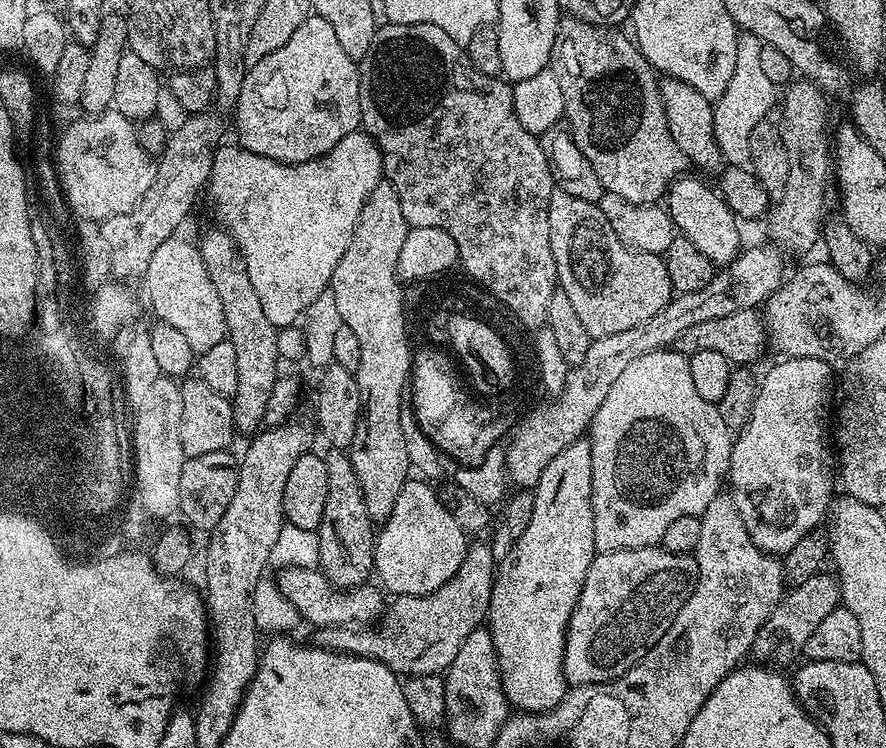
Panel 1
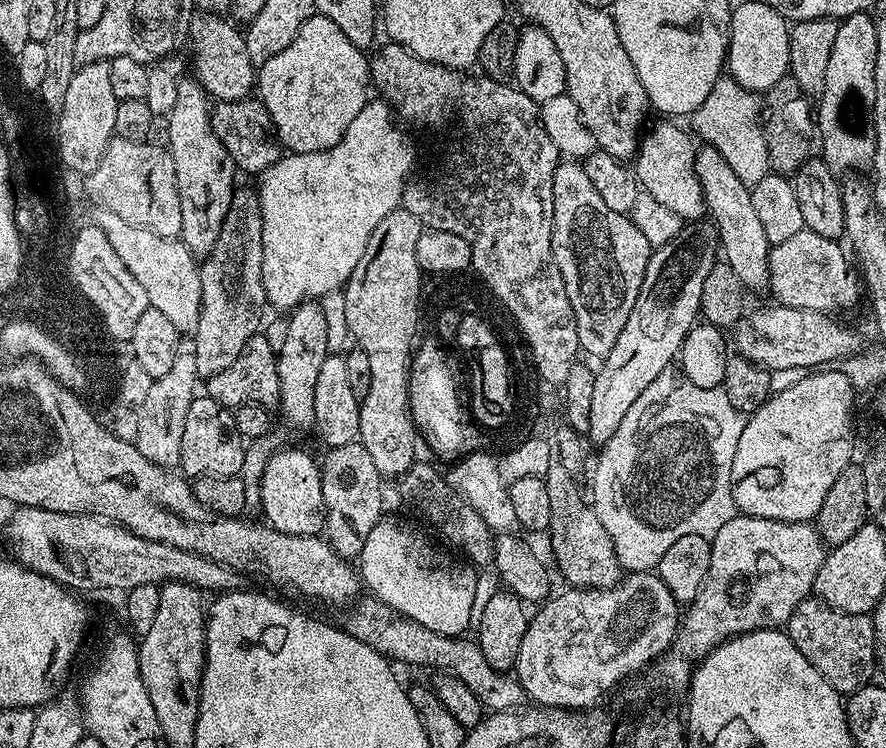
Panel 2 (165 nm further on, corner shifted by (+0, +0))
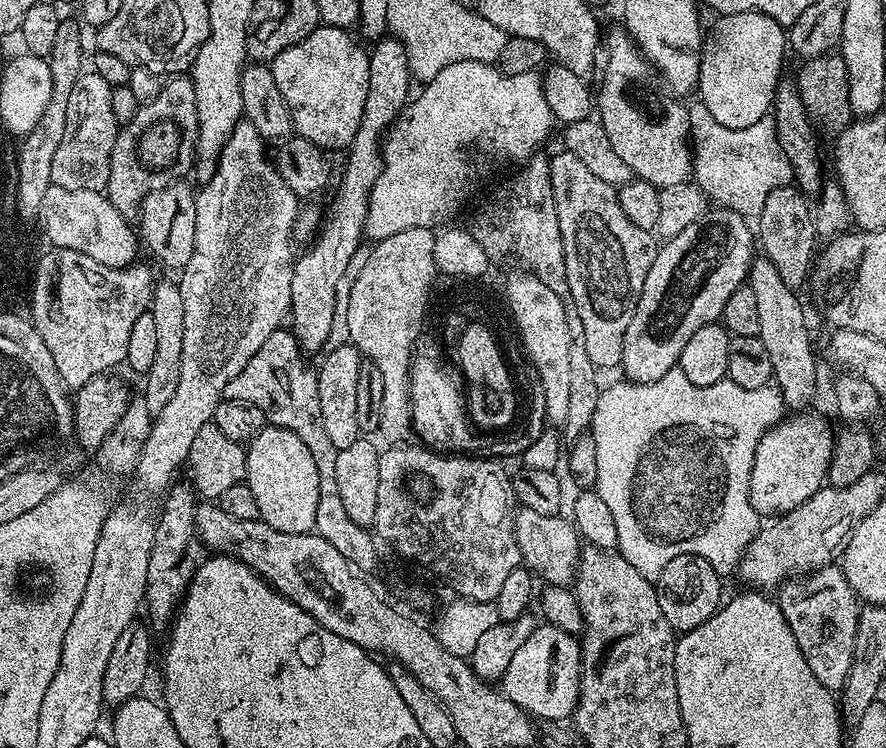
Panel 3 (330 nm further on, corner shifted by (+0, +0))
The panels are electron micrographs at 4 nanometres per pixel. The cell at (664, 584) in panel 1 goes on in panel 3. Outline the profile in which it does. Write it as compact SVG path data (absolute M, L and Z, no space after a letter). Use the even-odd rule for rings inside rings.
M541 623L526 638L525 644L514 654L502 681L502 691L510 702L539 721L567 721L575 713L580 700L580 644L575 635L554 624Z

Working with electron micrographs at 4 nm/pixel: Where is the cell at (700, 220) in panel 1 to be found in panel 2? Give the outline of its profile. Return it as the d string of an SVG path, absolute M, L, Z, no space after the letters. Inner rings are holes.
M668 118L661 119L661 121L661 124L654 125L652 129L649 127L643 133L640 146L634 157L634 171L637 181L641 189L650 194L650 198L658 198L658 202L662 202L662 206L667 206L668 209L674 210L674 214L678 214L678 218L682 222L703 220L706 216L706 209L704 206L702 186L698 182L698 174L696 173L697 145L692 145L693 137L687 131L684 133L676 125L679 123L673 122Z

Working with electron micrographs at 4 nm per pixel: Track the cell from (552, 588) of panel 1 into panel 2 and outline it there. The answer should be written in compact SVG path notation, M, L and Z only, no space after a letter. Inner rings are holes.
M707 219L688 222L679 234L661 248L655 249L646 266L634 310L614 342L614 350L603 357L601 368L594 378L594 395L591 396L590 426L586 436L602 446L618 430L626 410L679 357L686 334L700 316L702 286L706 286L706 274L718 262L718 237L715 224Z

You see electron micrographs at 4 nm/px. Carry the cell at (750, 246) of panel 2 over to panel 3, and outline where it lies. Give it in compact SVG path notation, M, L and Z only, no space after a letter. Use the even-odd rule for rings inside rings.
M766 258L753 259L746 287L754 290L754 299L758 305L758 330L762 346L766 346L766 354L770 354L772 374L775 387L779 388L785 405L792 410L800 410L803 404L816 392L816 356L812 353L812 340L808 337L808 320L804 317L804 308L800 305L797 293L786 282L782 282L782 274Z

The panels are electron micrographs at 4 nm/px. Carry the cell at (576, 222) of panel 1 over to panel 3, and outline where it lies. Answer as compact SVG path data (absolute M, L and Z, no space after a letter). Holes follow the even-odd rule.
M560 150L556 157L551 157L550 182L552 201L558 214L558 230L562 234L566 278L574 306L578 306L578 318L582 318L586 354L590 354L590 362L594 362L598 370L619 369L626 326L630 326L630 318L634 318L634 306L638 306L642 282L646 282L646 274L650 274L650 266L656 257L657 241L649 229L634 226L634 222L622 214L622 206L616 198L617 189L602 182L602 178L596 177L578 158L574 158L574 154Z

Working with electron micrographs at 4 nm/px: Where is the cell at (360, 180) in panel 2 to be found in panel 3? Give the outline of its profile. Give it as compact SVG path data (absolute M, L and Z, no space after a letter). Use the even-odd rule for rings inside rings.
M454 62L454 66L446 66L446 70L434 74L434 78L427 81L421 88L424 89L420 93L418 93L419 91L415 93L411 103L393 121L386 133L386 139L382 144L382 167L378 178L372 184L372 193L368 196L368 213L366 214L366 222L364 223L364 235L373 241L390 238L390 234L398 234L398 230L410 230L411 228L435 229L437 226L443 225L445 223L443 220L451 214L452 207L460 208L463 206L464 199L475 190L476 183L487 174L488 168L494 167L495 164L504 164L507 160L516 160L515 162L527 160L529 156L533 155L539 149L536 147L552 132L554 115L546 102L546 94L544 93L544 85L541 77L536 72L507 76L500 72L499 67L492 64L483 64L482 62Z

